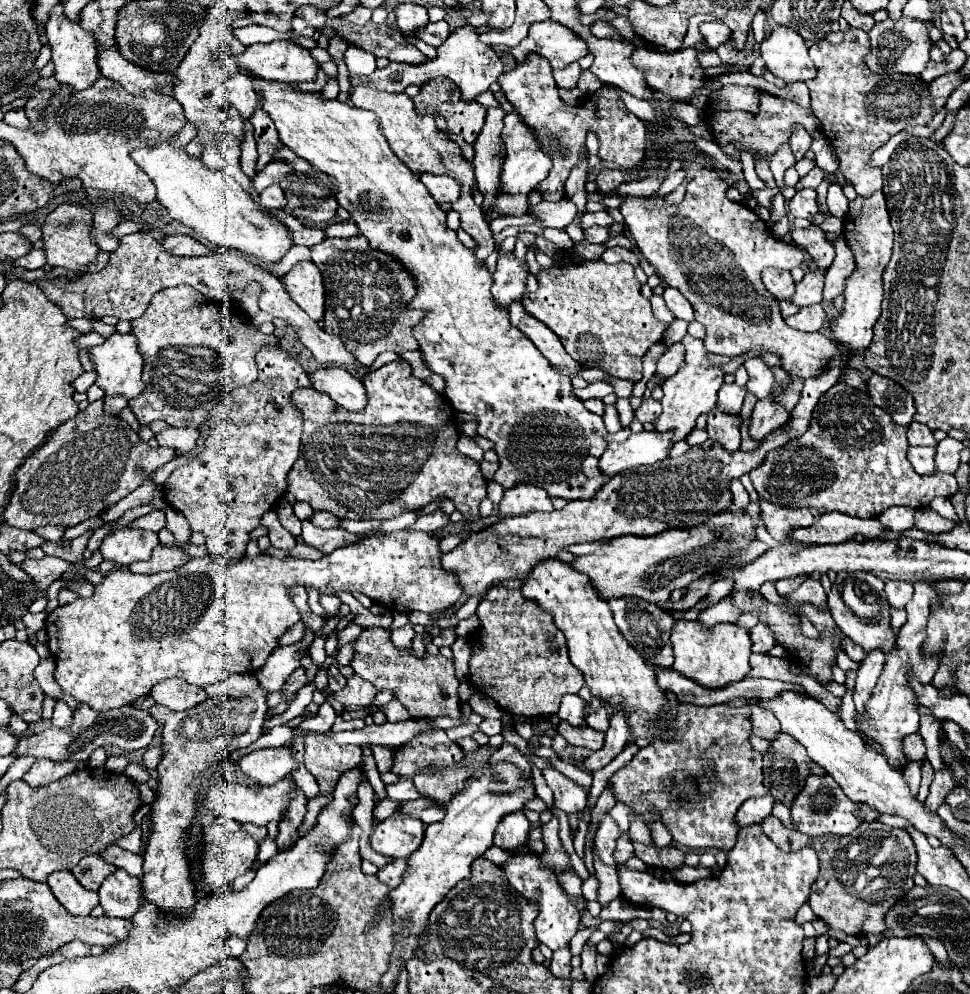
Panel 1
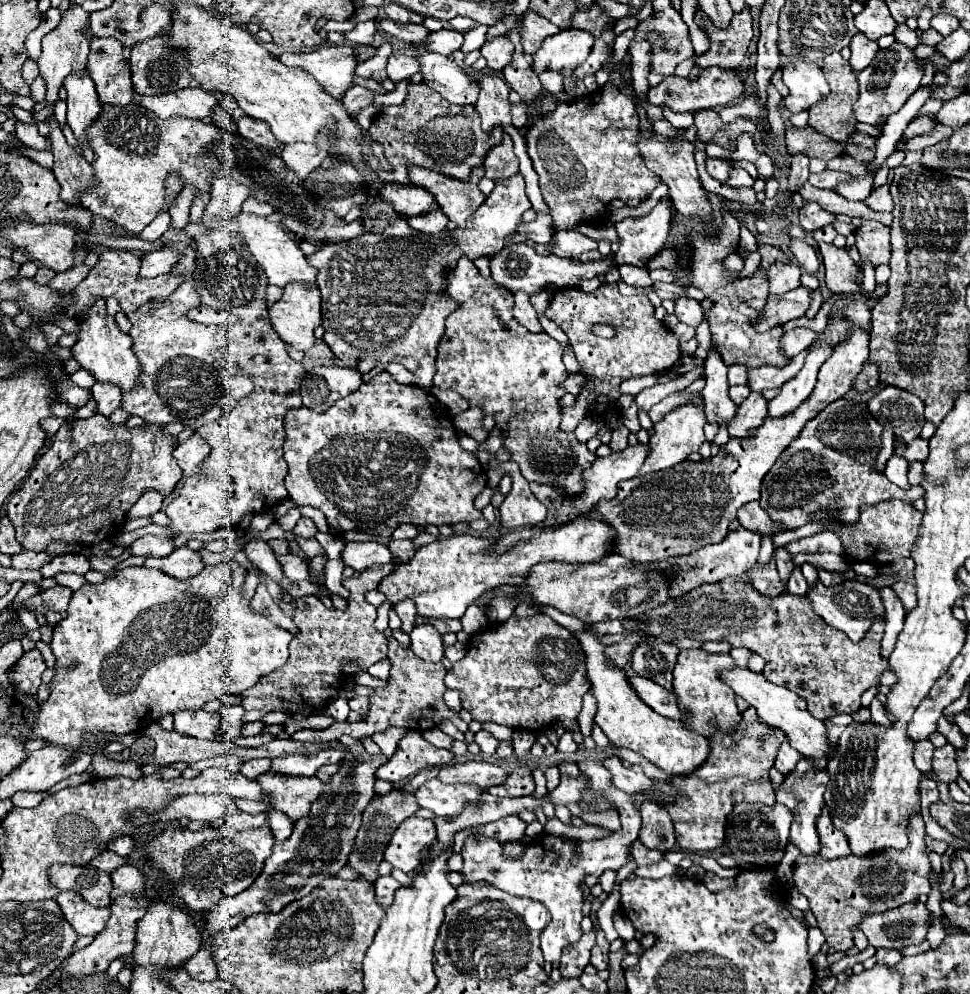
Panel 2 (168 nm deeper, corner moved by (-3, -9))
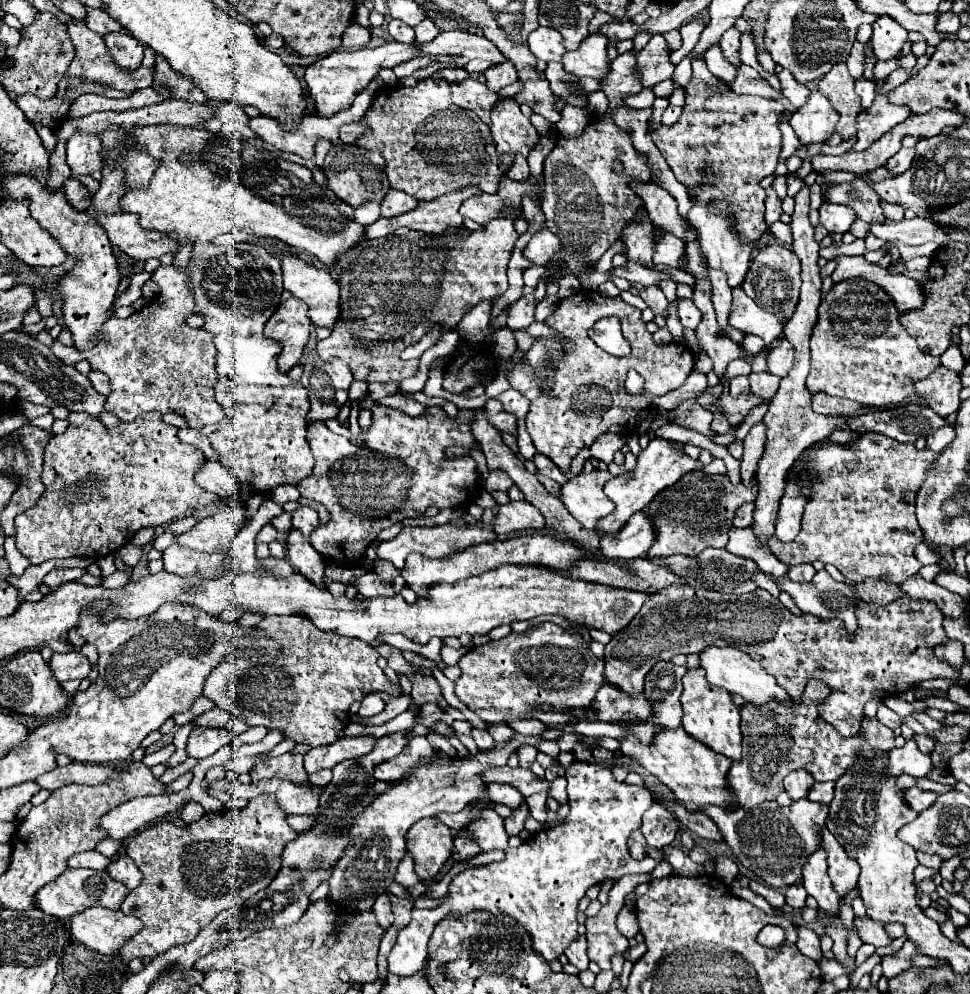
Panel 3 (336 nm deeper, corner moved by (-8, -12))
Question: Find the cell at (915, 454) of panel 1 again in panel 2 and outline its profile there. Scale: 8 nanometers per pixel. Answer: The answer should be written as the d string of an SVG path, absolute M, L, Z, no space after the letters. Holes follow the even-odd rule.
M917 437L913 443L907 445L907 451L905 451L903 457L907 461L921 461L921 463L925 463L927 457L929 457L929 443L925 439Z

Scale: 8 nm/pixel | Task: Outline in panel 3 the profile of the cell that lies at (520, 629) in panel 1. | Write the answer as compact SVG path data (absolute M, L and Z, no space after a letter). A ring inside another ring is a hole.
M550 622L472 648L458 664L462 676L456 680L456 696L488 724L504 722L508 716L536 714L538 710L532 708L534 702L584 708L604 684L604 660L590 652L588 642L580 634L572 634Z

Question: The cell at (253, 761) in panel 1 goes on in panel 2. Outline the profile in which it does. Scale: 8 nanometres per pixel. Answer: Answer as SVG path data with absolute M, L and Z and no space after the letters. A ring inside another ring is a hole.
M321 751L313 755L283 755L271 761L271 769L293 777L313 777L325 763L337 763L345 757L343 751Z

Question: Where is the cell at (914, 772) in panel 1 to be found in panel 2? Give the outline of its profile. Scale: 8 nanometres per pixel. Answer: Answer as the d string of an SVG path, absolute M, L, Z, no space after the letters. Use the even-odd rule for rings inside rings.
M921 813L911 815L907 827L909 847L901 851L885 849L867 857L847 855L833 861L821 859L819 855L799 855L795 861L791 869L793 885L809 899L811 911L817 917L817 927L823 931L827 945L835 951L847 951L855 945L853 927L859 927L863 917L895 909L931 891L927 879L931 865L925 857L925 823Z

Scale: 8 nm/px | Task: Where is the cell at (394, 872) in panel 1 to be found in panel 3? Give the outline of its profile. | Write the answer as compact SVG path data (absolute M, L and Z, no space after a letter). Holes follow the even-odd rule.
M382 894L376 898L374 906L372 906L374 914L376 914L376 920L378 924L388 930L392 926L392 910L390 910L390 900L388 900L388 894Z

